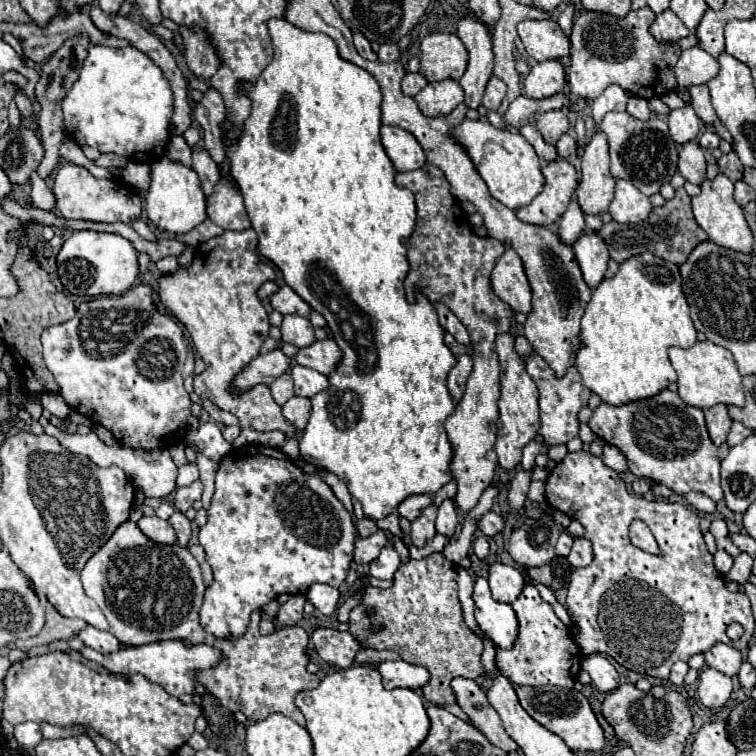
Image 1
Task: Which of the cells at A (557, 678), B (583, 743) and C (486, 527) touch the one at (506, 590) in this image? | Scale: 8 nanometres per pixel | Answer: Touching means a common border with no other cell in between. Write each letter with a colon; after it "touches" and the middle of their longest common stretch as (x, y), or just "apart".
A: touches (520, 592)
B: apart
C: apart

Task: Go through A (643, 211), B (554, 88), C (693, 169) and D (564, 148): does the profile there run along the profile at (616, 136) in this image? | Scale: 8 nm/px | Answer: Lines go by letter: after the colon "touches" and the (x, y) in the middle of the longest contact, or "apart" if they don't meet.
A: touches (634, 186)
B: apart
C: touches (678, 158)
D: apart

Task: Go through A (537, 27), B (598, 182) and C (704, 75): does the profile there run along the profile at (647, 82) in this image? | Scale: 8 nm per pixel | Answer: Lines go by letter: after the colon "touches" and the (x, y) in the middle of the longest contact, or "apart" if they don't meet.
A: touches (569, 46)
B: apart
C: touches (674, 72)

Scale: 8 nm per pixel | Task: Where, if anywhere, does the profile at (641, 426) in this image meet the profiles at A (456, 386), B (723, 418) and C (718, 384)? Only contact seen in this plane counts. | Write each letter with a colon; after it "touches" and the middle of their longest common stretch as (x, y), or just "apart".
A: apart
B: touches (707, 430)
C: touches (688, 403)

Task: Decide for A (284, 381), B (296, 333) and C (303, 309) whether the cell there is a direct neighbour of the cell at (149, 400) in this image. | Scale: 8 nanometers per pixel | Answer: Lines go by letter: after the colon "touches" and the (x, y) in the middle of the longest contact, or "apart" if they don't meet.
A: apart
B: apart
C: apart

